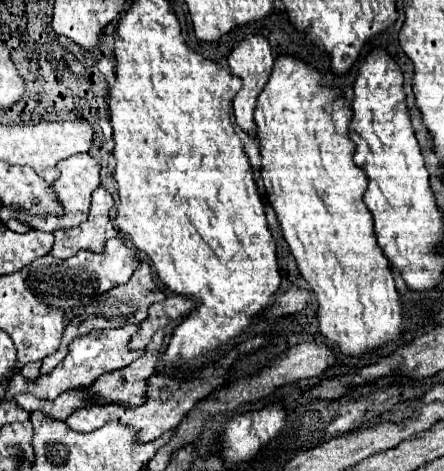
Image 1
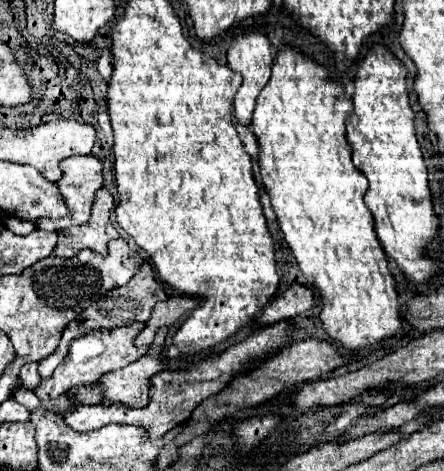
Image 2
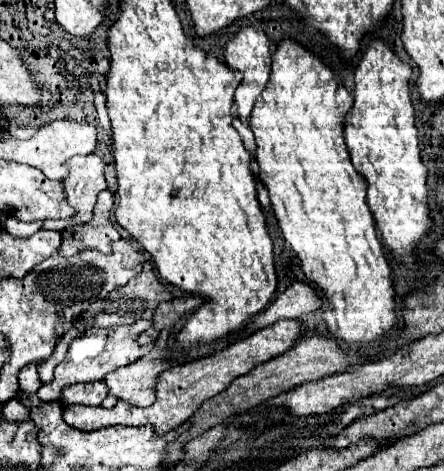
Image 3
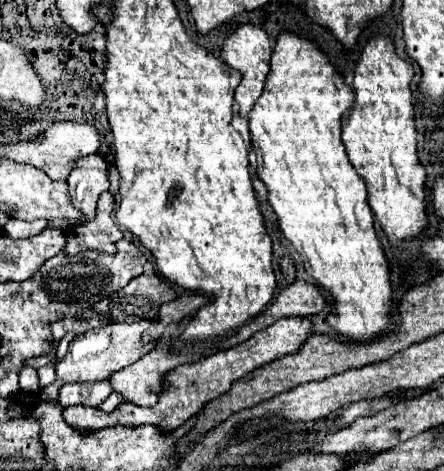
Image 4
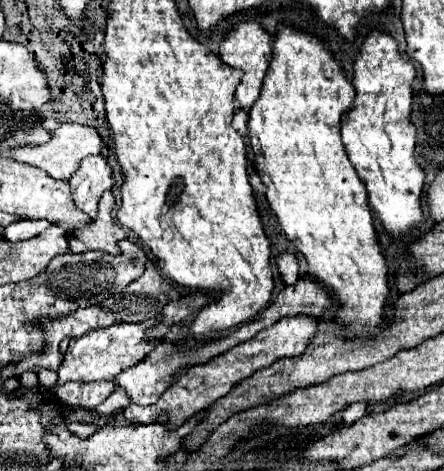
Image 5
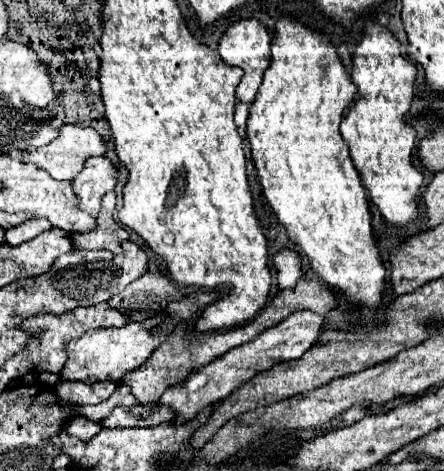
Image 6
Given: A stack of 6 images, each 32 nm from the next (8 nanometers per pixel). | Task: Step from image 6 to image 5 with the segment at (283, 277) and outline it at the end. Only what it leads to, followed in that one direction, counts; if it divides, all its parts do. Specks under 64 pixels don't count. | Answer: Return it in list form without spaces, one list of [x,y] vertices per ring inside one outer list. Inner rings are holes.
[[[282,252],[282,254],[276,258],[276,264],[278,264],[278,270],[280,270],[280,282],[282,282],[284,286],[296,284],[296,280],[300,278],[300,268],[298,268],[296,256],[290,254],[290,252]]]

